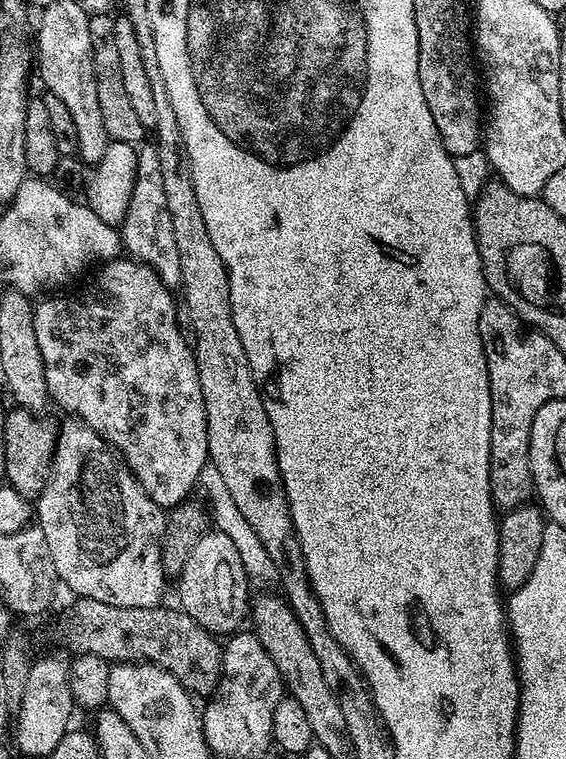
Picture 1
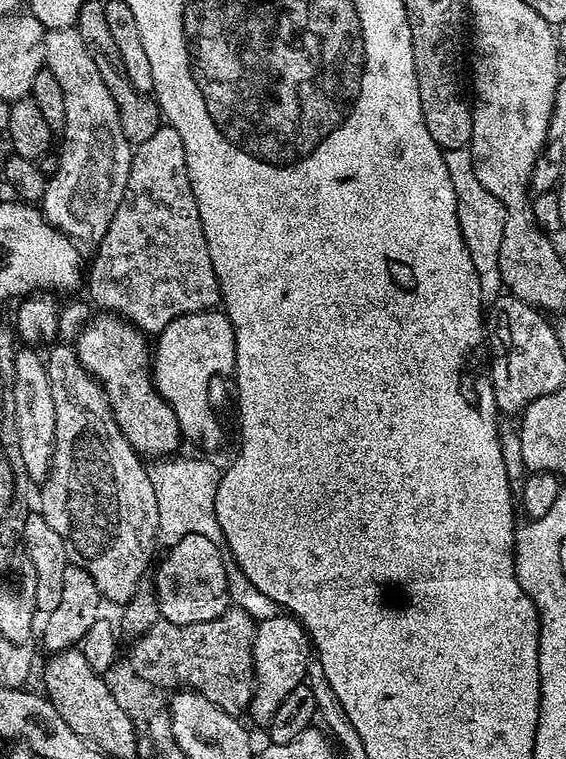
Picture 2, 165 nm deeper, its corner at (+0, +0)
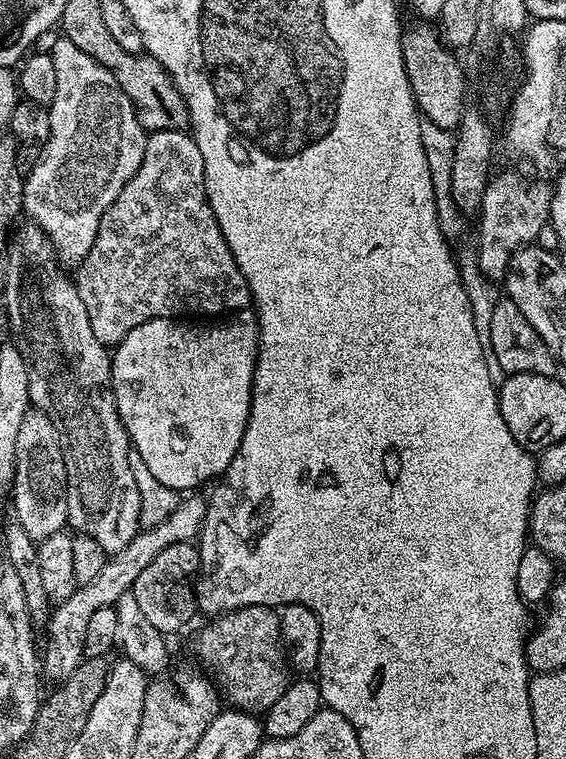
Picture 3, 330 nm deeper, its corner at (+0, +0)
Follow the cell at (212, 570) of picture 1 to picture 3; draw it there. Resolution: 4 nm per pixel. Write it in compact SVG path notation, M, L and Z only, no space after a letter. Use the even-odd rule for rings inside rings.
M195 543L175 544L166 546L142 574L132 584L131 592L138 600L139 609L146 614L151 626L163 634L176 632L192 615L198 612L198 596L192 589L192 583L196 580L196 571L201 571L200 549Z

